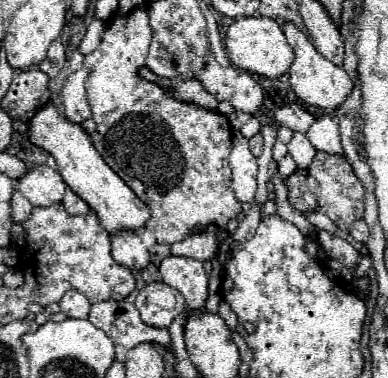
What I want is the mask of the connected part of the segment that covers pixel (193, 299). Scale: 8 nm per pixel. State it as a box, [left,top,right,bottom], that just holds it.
[160,256,208,310]

